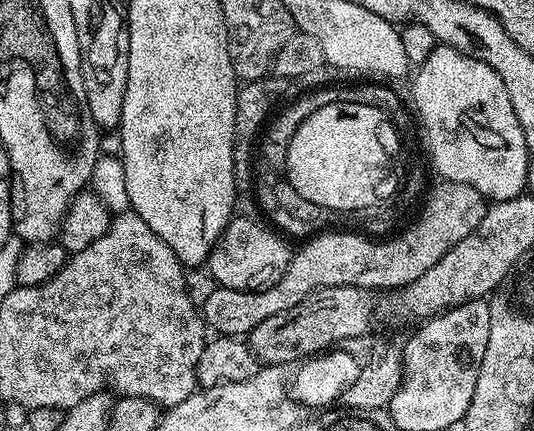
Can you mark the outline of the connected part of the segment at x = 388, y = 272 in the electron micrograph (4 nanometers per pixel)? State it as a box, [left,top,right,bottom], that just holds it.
[202,180,489,337]

